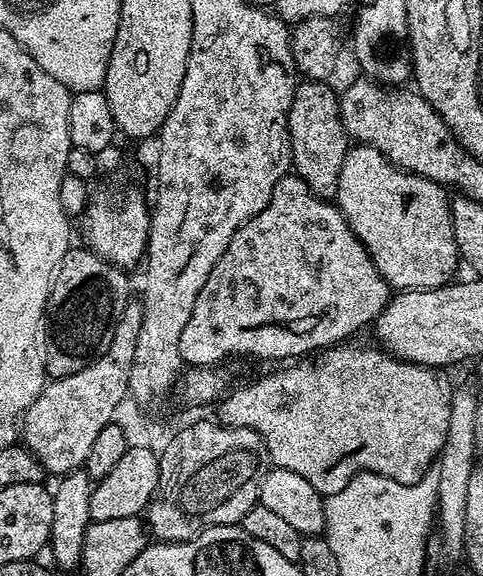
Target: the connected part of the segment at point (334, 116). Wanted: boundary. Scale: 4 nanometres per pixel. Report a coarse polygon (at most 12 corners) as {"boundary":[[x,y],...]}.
{"boundary":[[305,80],[289,109],[289,157],[313,194],[337,197],[351,139],[338,91]]}

